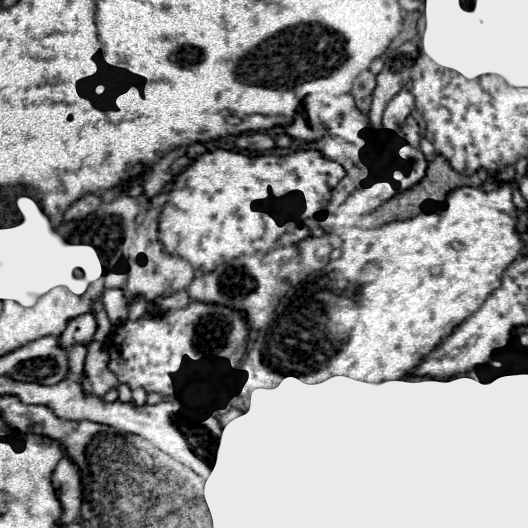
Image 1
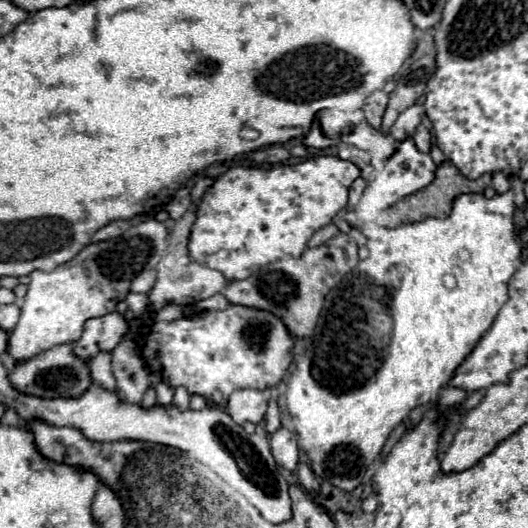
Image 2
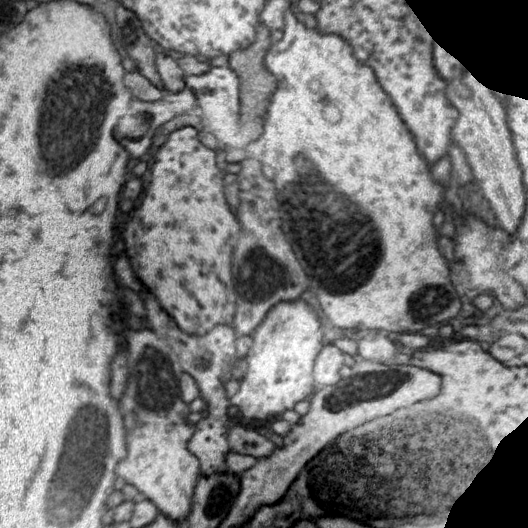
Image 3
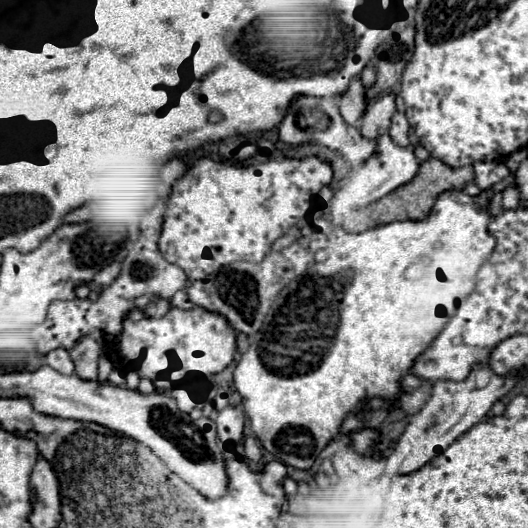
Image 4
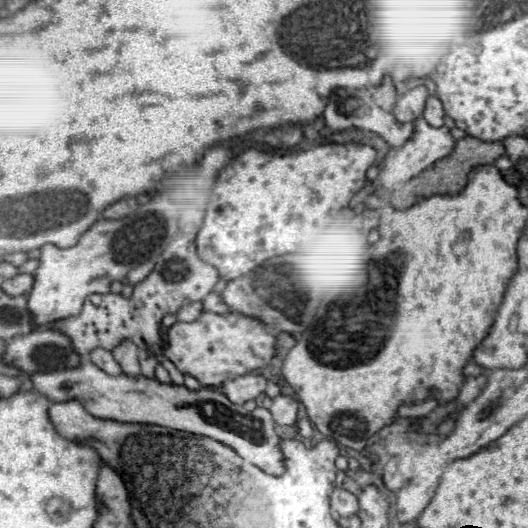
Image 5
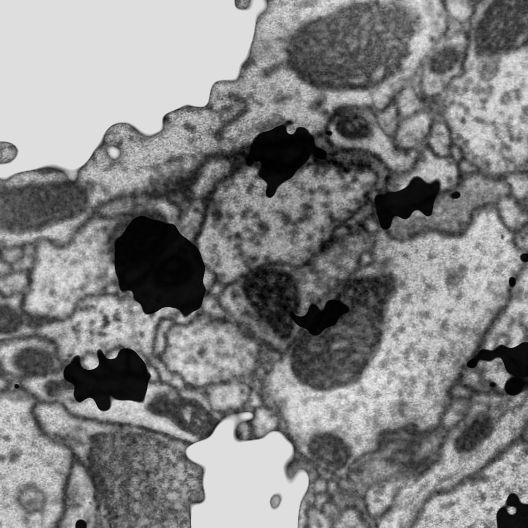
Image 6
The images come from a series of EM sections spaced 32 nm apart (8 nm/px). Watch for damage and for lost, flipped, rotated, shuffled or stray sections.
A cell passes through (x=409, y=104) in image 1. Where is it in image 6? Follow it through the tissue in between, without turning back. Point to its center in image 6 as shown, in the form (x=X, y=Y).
(x=416, y=130)

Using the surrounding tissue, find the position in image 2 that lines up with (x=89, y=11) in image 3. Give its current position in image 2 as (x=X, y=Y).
(x=413, y=32)

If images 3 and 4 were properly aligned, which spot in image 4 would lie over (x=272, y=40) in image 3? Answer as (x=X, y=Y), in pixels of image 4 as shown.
(x=465, y=185)

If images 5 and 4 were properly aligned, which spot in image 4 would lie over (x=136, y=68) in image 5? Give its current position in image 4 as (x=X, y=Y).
(x=102, y=84)

